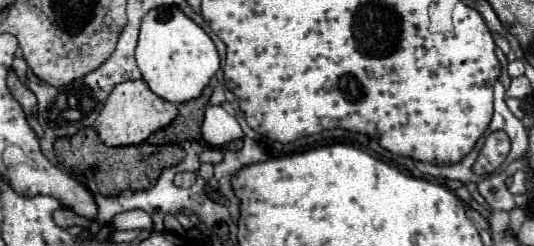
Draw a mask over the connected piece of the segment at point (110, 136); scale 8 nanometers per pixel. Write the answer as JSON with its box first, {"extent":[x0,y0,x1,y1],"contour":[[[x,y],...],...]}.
{"extent":[94,80,178,146],"contour":[[[144,80],[122,82],[108,96],[98,120],[94,122],[94,130],[98,132],[100,140],[108,146],[130,146],[144,142],[156,130],[168,126],[176,116],[178,116],[178,108],[156,96]]]}

